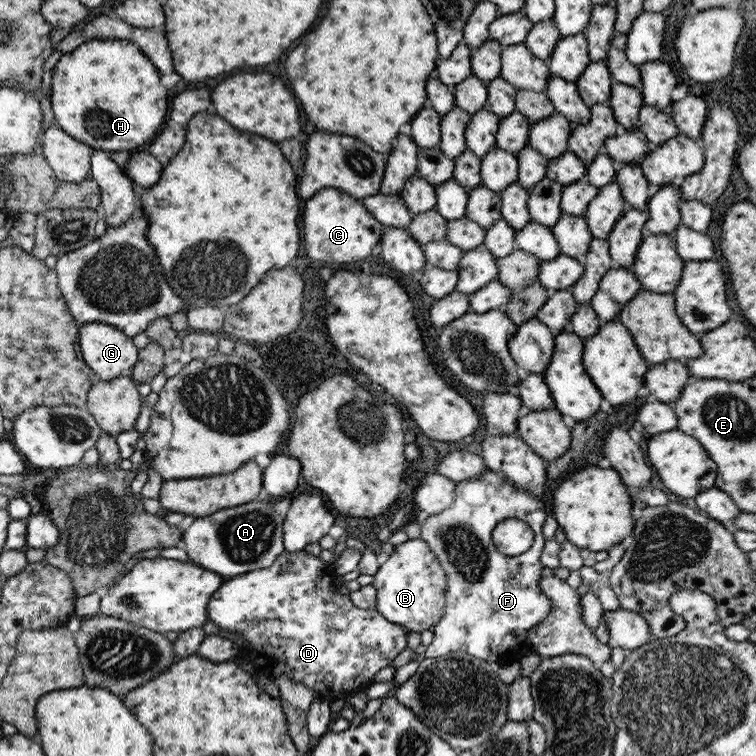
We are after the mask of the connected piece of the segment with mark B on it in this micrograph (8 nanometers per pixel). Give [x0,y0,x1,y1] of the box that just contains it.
[370,538,445,633]

